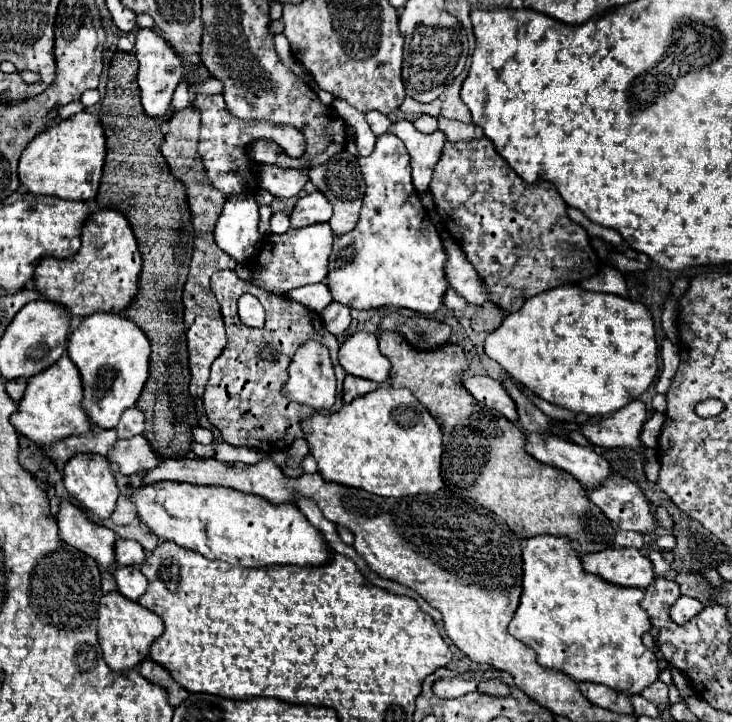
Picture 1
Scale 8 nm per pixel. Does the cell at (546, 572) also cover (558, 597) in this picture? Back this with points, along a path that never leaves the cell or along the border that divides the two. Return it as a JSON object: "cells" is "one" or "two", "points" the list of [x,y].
{"cells":"one","points":[[558,593]]}

